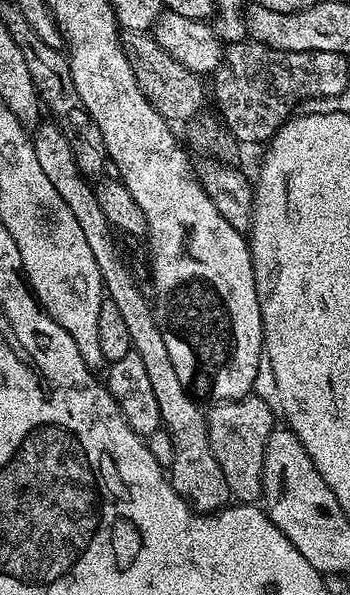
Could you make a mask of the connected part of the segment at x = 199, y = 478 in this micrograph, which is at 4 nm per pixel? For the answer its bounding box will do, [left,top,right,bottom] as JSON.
[32,120,231,514]

